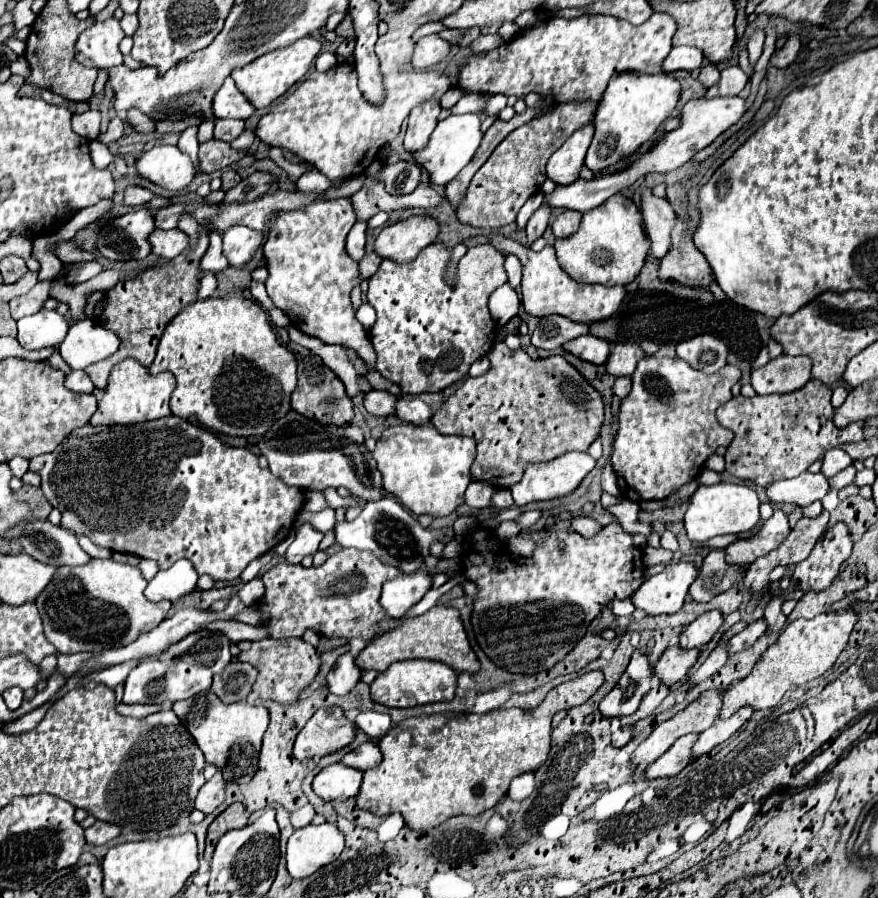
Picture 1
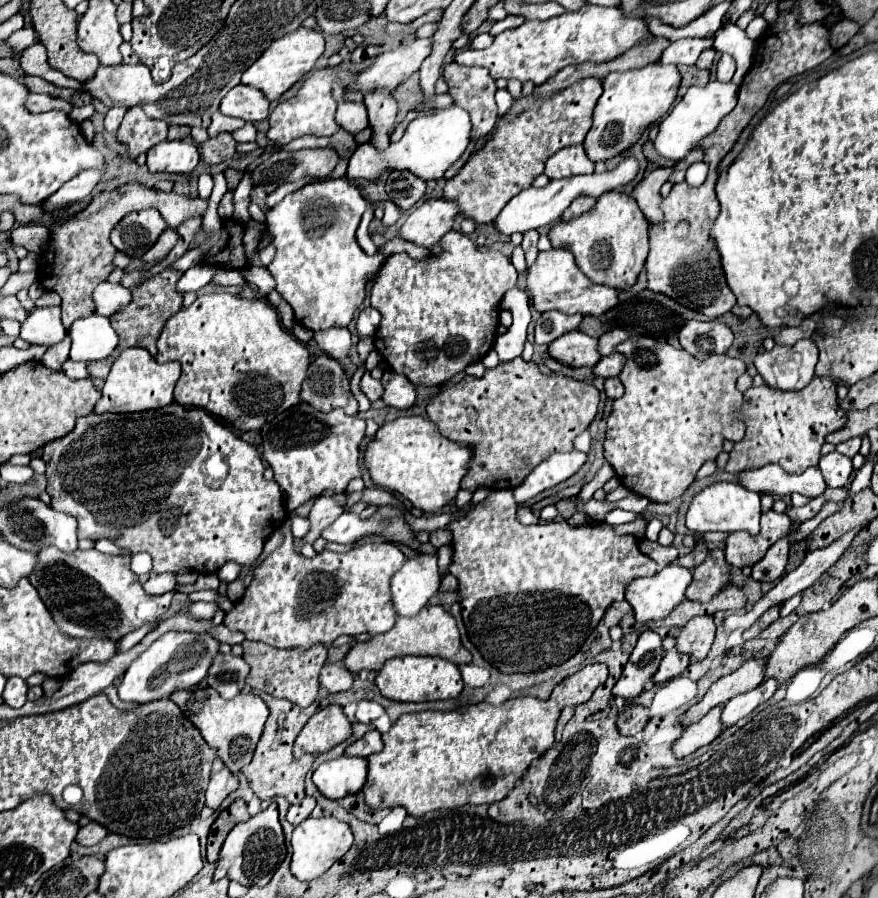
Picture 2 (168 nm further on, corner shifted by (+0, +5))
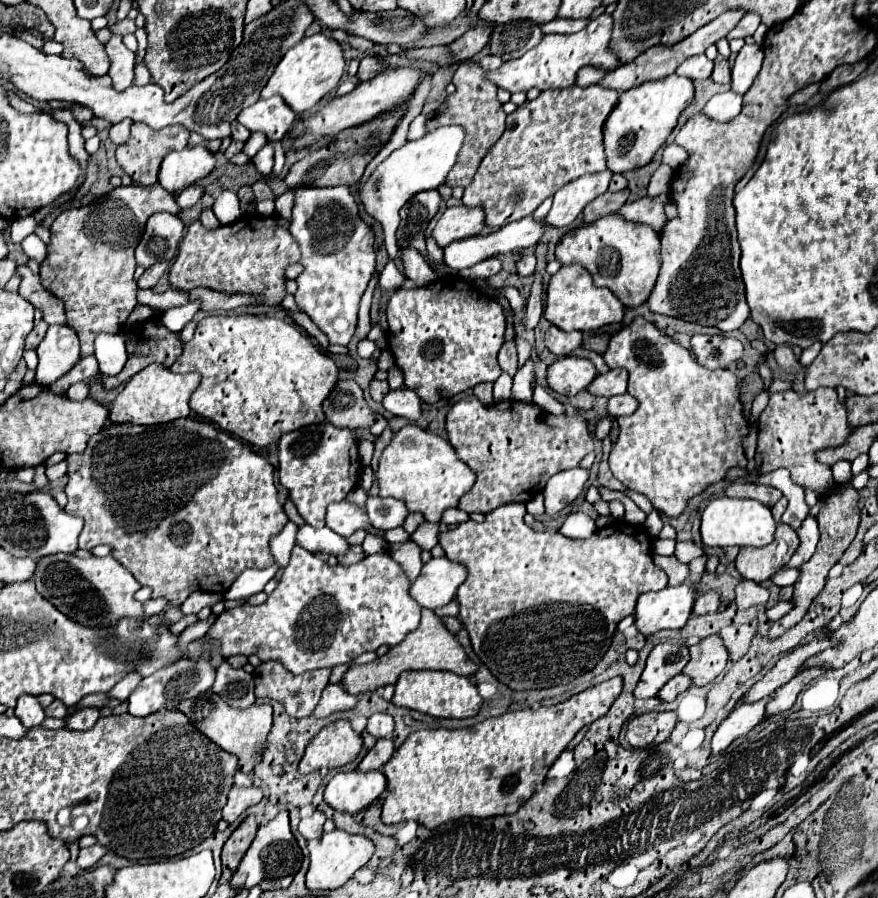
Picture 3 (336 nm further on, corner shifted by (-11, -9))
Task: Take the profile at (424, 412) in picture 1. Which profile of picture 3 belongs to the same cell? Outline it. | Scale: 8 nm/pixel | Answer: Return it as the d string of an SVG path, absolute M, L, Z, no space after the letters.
M401 386L397 390L389 390L383 398L383 408L393 416L403 416L407 420L419 420L421 416L421 400L415 392Z

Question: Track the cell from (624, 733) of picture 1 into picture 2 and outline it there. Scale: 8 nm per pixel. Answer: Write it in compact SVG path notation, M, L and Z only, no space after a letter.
M630 706L624 708L624 712L618 716L616 726L622 736L636 736L646 722L648 722L648 710L642 706Z

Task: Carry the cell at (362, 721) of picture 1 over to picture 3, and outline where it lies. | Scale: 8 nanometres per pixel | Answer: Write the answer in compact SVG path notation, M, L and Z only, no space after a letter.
M373 714L367 722L367 732L375 738L387 738L393 732L393 718L389 714Z

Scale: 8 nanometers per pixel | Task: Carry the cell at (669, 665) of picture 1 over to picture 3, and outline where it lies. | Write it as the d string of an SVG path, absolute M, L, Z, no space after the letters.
M677 674L675 678L671 678L661 690L659 690L659 698L663 702L673 702L681 692L685 692L691 686L691 678L687 678L685 674Z

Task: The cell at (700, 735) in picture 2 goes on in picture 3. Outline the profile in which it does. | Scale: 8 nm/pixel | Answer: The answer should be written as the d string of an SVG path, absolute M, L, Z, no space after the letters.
M771 696L761 698L757 702L739 702L735 710L725 718L725 722L717 728L711 748L713 752L723 752L733 740L745 736L749 730L753 730L763 718L765 718L765 706L771 700Z

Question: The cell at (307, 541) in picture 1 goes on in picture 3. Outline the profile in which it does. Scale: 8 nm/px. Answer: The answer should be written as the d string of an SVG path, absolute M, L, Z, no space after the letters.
M347 500L331 502L327 506L327 526L343 538L351 536L355 530L365 530L365 532L371 532L377 536L383 536L383 532L385 532L371 524L371 520L363 508L359 508L353 502L347 502Z

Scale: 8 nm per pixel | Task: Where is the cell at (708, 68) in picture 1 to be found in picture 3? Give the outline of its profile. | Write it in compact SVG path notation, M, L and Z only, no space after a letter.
M717 54L717 58L715 58L715 68L713 68L711 80L713 82L719 82L719 84L729 84L731 82L731 66L729 66L729 60L723 58L721 54Z

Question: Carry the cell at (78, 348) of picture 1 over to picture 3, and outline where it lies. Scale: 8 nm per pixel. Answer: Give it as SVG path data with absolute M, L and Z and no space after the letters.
M99 334L95 340L95 356L99 362L99 370L105 376L117 376L125 362L127 362L127 350L121 334Z

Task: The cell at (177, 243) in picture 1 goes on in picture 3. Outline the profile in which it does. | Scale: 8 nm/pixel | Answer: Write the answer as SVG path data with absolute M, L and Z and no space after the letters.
M161 262L161 264L155 264L155 266L151 266L151 268L147 268L145 272L143 272L143 276L137 280L137 284L139 284L139 288L143 288L143 290L147 290L149 286L155 286L157 284L157 280L161 278L161 274L167 270L167 262Z

